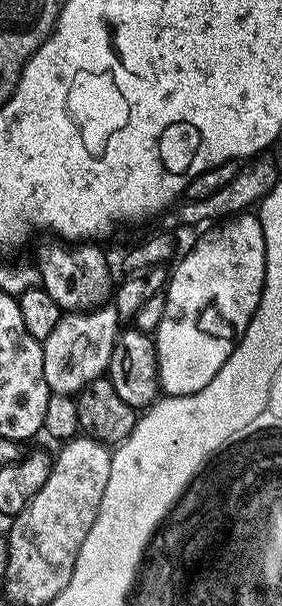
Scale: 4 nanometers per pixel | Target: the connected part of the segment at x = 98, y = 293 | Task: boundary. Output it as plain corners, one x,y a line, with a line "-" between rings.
53,243
57,245
45,246
35,259
36,264
41,270
40,288
47,291
47,295
51,295
51,299
55,299
55,303
59,303
62,311
70,313
84,313
91,309
102,308
112,298
115,292
115,277
109,274
109,261
105,258
105,253
100,249
97,243
77,243
70,247
65,243

